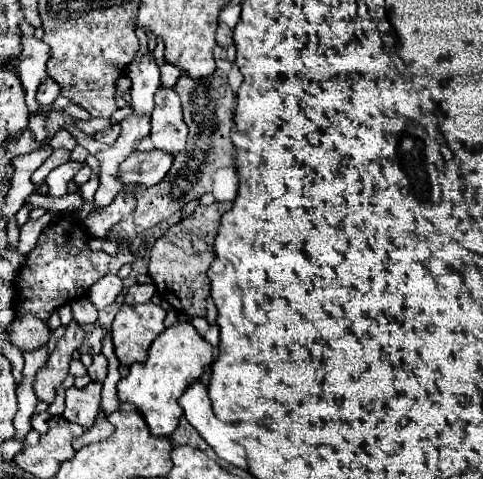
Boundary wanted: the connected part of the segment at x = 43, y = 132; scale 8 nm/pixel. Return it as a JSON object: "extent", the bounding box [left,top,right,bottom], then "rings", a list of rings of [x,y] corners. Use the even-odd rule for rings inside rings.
{"extent":[27,113,49,145],"rings":[[[29,113],[29,125],[27,129],[33,135],[33,141],[39,145],[45,145],[45,141],[49,139],[49,131],[45,125],[45,117],[41,113]]]}

